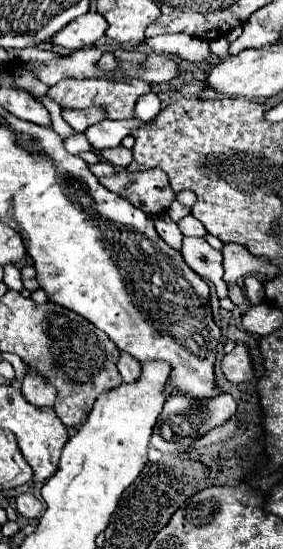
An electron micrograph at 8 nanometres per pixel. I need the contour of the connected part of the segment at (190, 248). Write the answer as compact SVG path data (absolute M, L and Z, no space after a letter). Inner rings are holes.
M184 237L182 239L182 249L180 249L186 265L196 271L202 279L210 281L216 287L218 297L228 297L226 283L222 279L224 269L222 269L222 253L212 249L206 239L202 237Z

